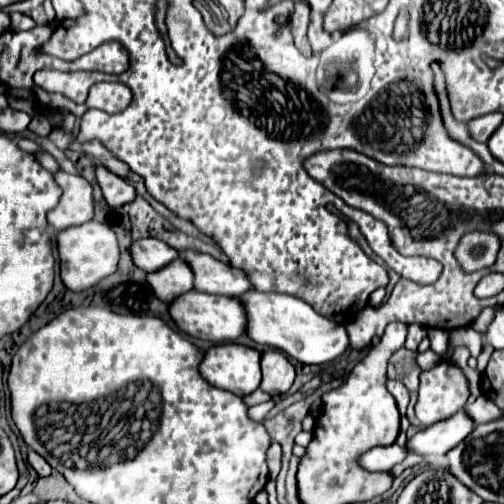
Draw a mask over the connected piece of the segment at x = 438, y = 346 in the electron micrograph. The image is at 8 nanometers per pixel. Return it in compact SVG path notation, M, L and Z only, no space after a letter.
M430 328L428 330L428 338L430 338L430 348L436 354L444 354L448 350L448 332L440 330L440 328Z

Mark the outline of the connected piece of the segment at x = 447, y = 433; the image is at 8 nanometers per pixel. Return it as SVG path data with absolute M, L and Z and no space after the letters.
M460 410L452 418L444 422L436 422L428 428L422 428L406 442L408 454L416 454L420 458L440 456L452 450L458 442L462 442L474 428L474 422Z

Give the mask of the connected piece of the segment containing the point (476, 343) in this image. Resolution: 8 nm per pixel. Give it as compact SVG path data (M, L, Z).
M459 328L452 330L449 336L449 346L455 349L455 337L460 346L468 346L470 354L474 358L478 358L483 348L483 335L476 332L473 328Z

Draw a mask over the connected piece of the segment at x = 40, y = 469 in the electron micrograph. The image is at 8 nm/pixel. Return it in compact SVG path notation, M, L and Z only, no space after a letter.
M34 450L28 452L28 462L30 462L30 466L38 472L38 476L50 476L50 474L52 474L50 464L48 464L40 454L36 454Z

